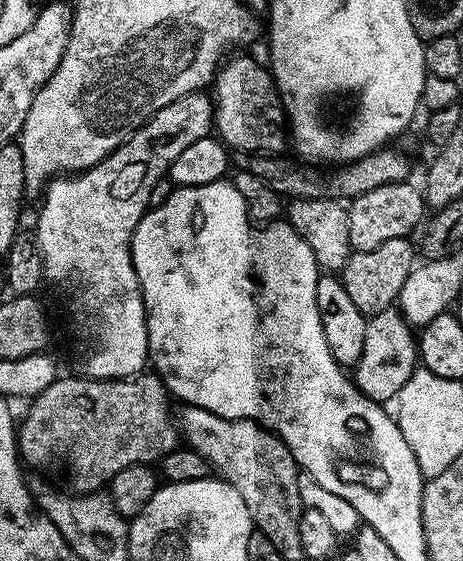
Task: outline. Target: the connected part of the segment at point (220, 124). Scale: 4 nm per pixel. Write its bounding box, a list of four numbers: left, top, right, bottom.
[210,57,286,155]

